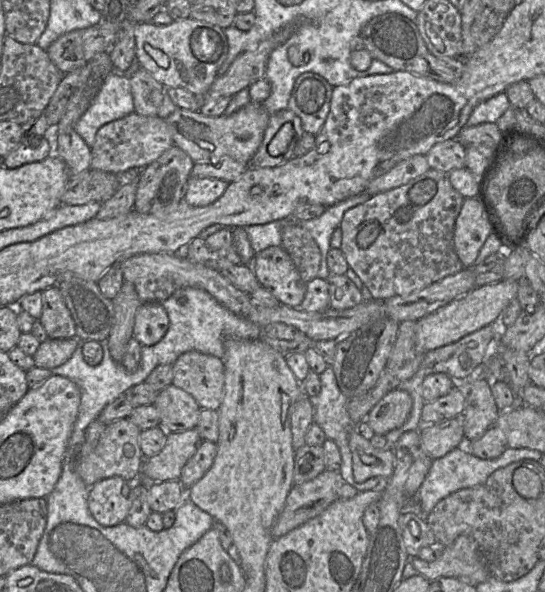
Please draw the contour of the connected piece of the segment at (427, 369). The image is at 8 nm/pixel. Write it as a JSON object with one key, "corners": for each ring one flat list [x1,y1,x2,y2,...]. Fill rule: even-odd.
{"corners":[[491,324,464,336,454,343,430,350,423,354,420,367,416,374,398,386,399,389,406,391,411,396,413,405,406,422,401,427,393,429,385,435,387,442,386,447,393,449,396,442,404,432,418,431,421,421,422,408,425,404,422,396,422,383,425,377,434,373,444,373,450,378,455,377,458,379,465,379,469,377,484,363,497,336,498,327,495,324]]}

